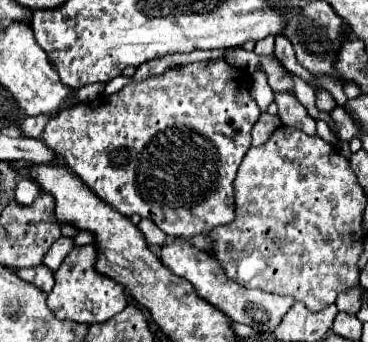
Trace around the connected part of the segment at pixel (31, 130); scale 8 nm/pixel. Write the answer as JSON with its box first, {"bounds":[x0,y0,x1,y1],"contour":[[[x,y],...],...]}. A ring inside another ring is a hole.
{"bounds":[21,117,45,137],"contour":[[[25,117],[21,123],[21,137],[39,137],[45,123],[45,117]]]}

